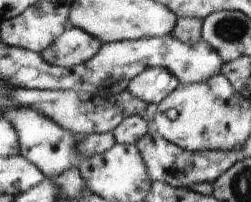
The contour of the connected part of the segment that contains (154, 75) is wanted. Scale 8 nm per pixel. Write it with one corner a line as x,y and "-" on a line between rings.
147,67
128,82
126,90
134,97
156,106
175,92
179,79
163,67

